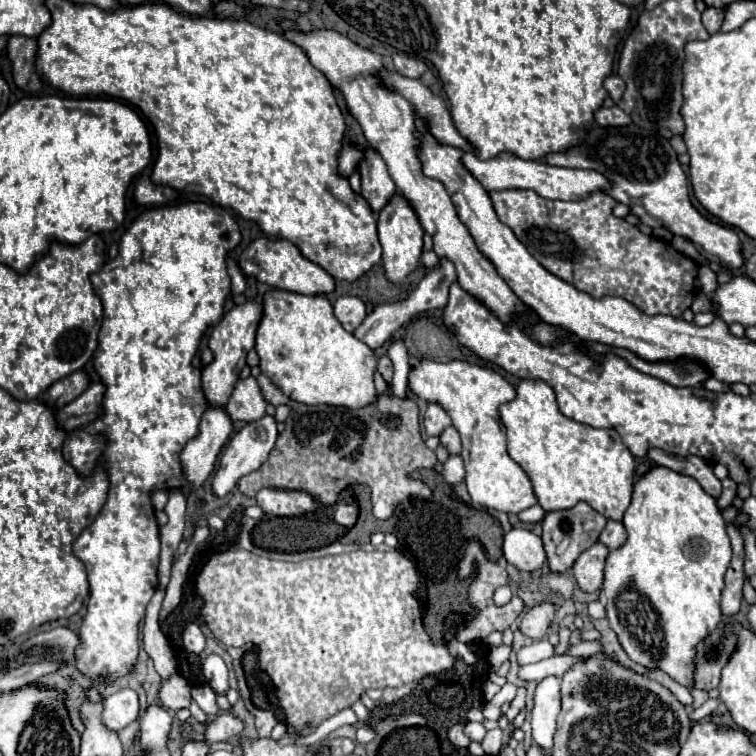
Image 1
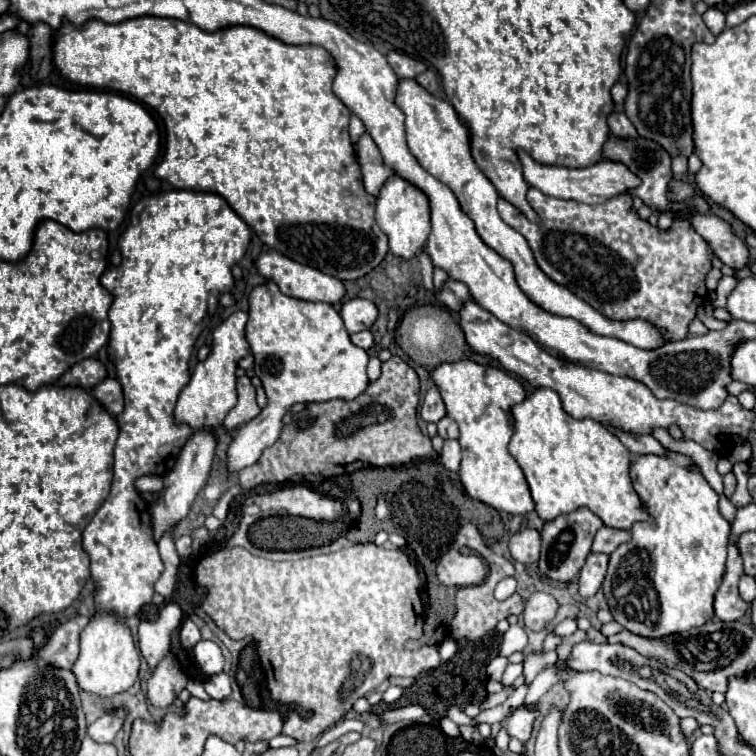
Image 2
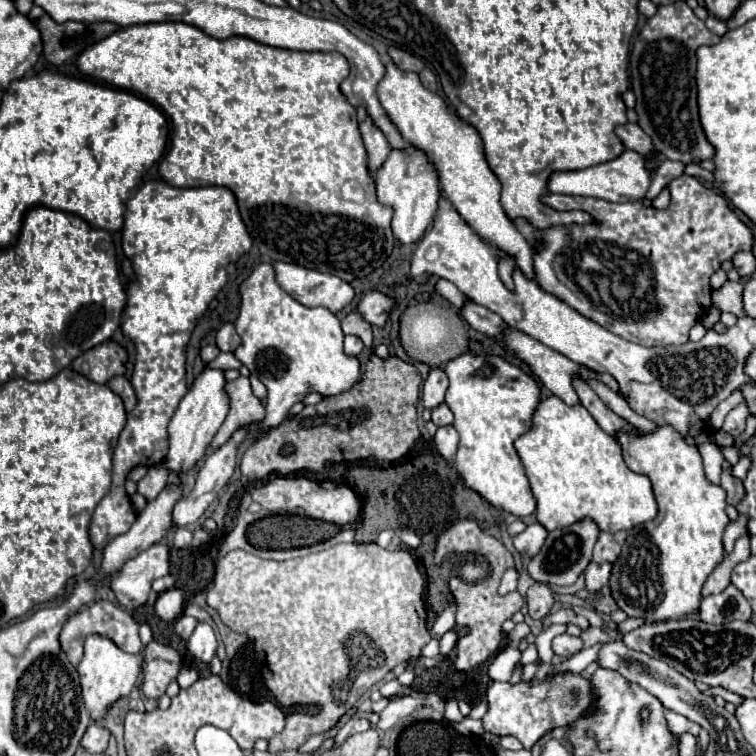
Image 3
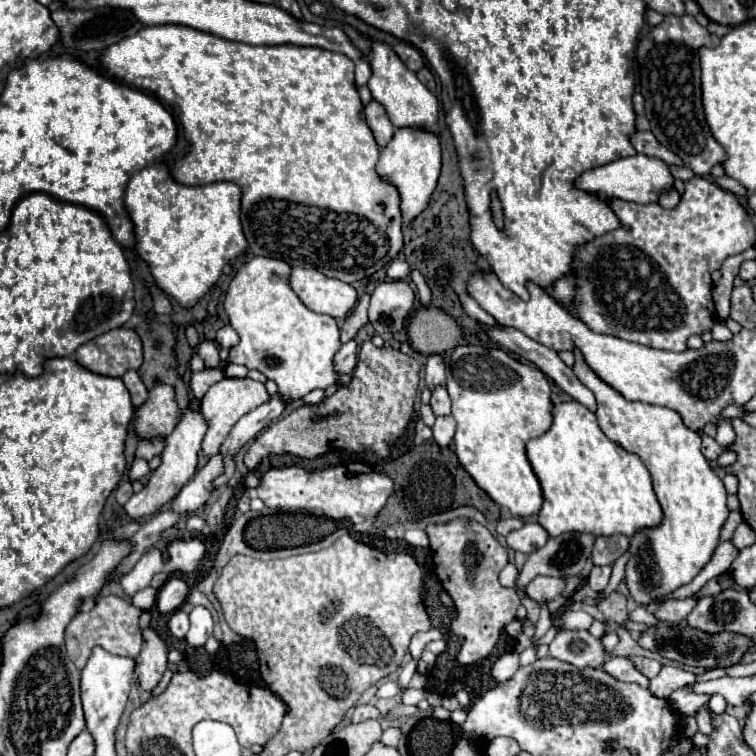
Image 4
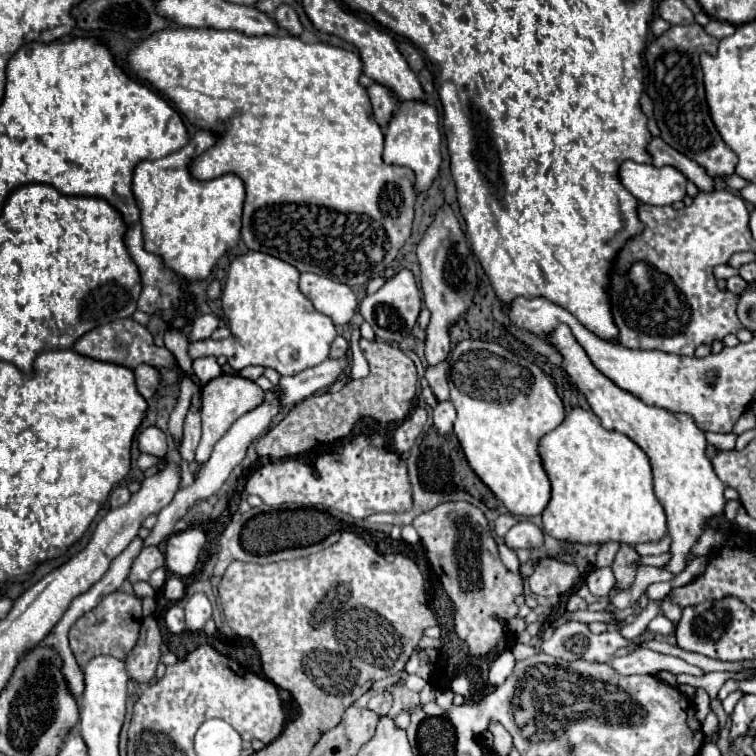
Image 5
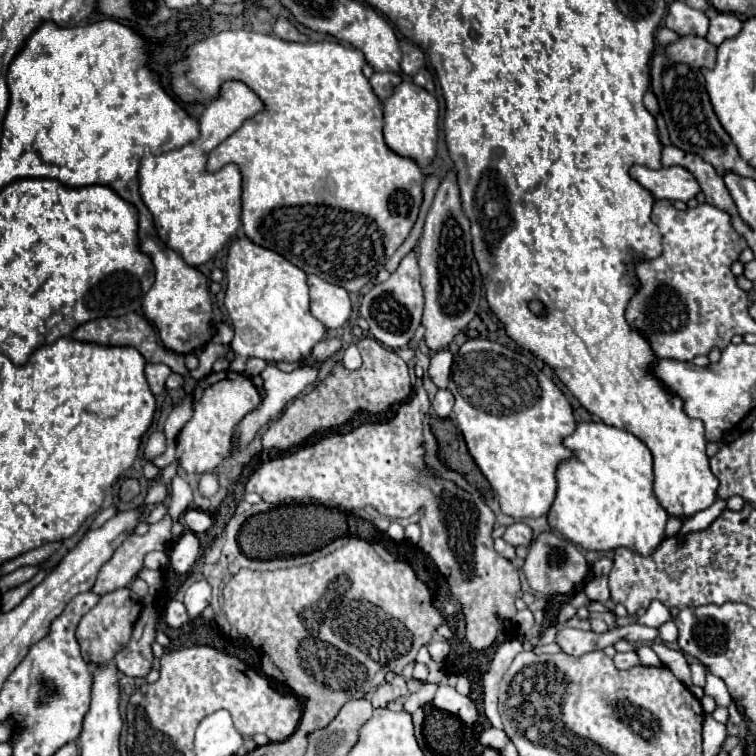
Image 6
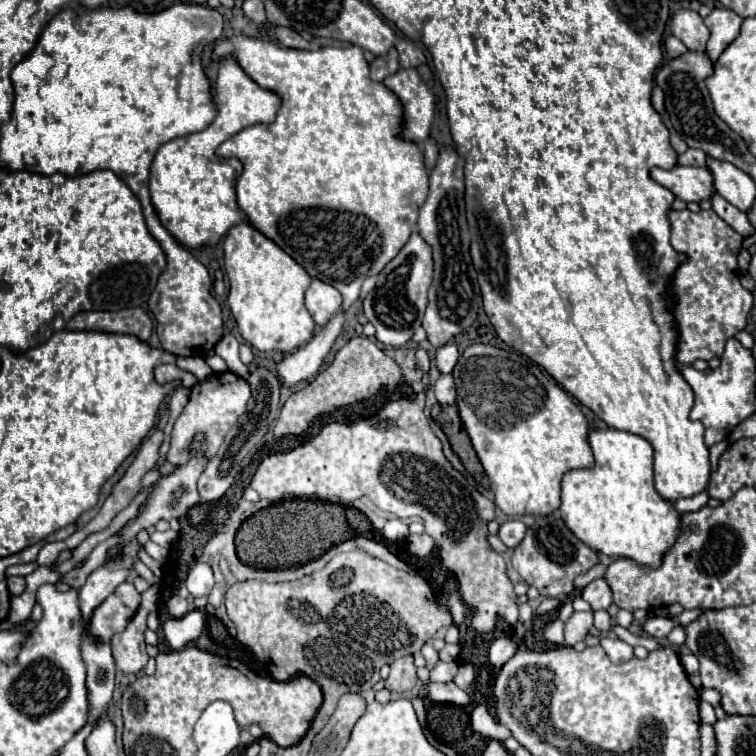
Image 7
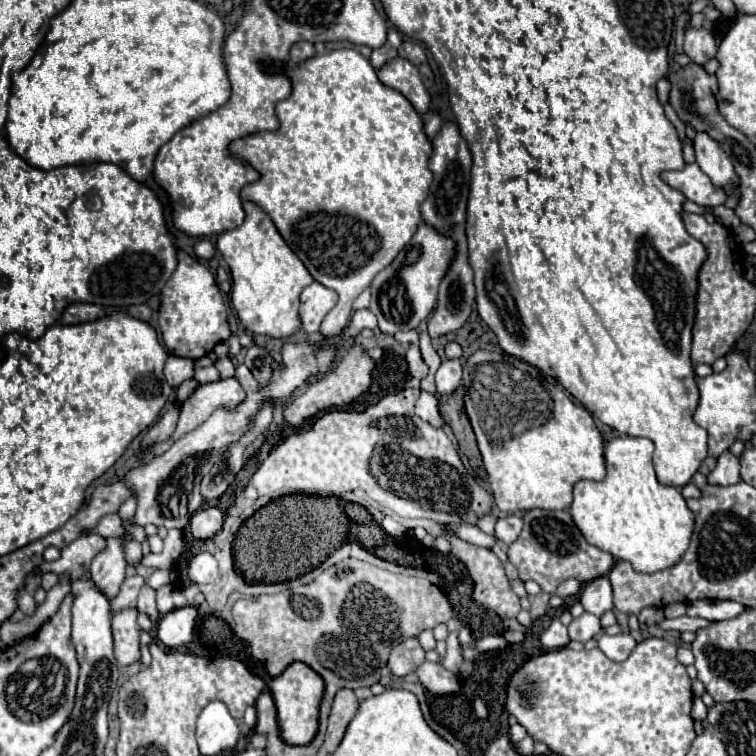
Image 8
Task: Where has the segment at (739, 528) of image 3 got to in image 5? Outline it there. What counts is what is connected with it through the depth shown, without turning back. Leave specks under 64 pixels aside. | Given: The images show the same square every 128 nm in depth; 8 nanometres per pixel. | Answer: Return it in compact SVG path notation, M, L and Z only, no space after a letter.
M648 600L648 606L646 606L644 610L640 610L640 614L636 616L636 620L634 620L632 624L620 628L620 634L622 634L626 640L638 638L638 636L646 630L648 622L660 612L660 604L662 604L662 600Z

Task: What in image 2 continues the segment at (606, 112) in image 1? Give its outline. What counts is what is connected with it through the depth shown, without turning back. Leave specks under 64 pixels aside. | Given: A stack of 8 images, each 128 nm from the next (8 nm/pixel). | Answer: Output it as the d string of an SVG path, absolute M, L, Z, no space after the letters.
M612 112L608 116L608 128L610 128L612 134L616 134L620 138L632 138L632 134L636 134L636 128L624 116L624 112Z

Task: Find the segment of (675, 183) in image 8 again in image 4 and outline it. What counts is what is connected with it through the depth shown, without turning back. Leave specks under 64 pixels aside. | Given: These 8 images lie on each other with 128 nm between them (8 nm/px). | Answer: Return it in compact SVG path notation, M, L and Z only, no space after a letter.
M646 154L618 158L618 160L608 162L604 166L596 166L592 170L586 170L574 180L574 186L578 190L588 192L588 194L594 194L600 198L620 198L620 200L638 202L638 204L658 202L658 196L668 192L672 188L672 184L674 184L674 178L668 170L668 164L660 162L658 158L650 158Z

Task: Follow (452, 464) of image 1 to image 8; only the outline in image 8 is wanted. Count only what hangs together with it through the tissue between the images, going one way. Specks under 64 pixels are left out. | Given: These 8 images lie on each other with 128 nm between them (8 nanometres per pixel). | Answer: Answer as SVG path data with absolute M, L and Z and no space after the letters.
M444 360L436 372L436 392L450 396L462 380L462 366L458 360Z

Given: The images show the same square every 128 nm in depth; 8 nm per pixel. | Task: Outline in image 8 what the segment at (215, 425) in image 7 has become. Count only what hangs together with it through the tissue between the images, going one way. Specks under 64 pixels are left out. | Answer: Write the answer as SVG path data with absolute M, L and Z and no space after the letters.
M222 378L218 382L210 382L210 384L200 384L184 402L180 408L180 420L178 426L174 430L174 434L162 442L152 446L152 454L164 454L178 438L182 438L186 432L194 430L196 426L204 424L210 414L216 408L228 408L234 410L238 404L242 404L246 398L244 388L240 386L240 382L236 378Z

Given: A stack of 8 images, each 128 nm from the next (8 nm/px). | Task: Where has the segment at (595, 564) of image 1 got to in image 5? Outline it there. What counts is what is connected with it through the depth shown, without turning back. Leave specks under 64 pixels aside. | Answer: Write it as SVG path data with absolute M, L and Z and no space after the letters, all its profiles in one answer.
M596 568L588 574L586 584L594 596L608 596L616 584L616 578L612 574L612 568Z

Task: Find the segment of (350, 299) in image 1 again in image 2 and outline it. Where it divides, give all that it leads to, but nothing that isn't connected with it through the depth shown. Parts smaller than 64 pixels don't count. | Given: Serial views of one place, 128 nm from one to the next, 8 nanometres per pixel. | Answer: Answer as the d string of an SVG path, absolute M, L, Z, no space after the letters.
M354 298L354 300L348 300L348 302L342 304L340 316L342 316L344 324L346 324L346 330L350 334L354 334L354 332L372 328L372 324L378 318L378 310L370 300Z

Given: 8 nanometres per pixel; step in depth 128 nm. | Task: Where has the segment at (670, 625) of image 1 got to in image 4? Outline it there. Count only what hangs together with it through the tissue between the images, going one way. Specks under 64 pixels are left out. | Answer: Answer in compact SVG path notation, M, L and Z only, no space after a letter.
M574 350L574 356L574 374L596 396L598 426L612 442L626 452L636 454L652 474L654 492L664 516L658 526L642 528L630 538L630 558L626 562L624 584L628 596L638 606L646 606L654 600L662 602L680 586L690 584L712 558L720 542L720 530L728 518L724 484L700 450L700 434L688 430L674 410L624 400L620 392L602 382L586 366L578 350Z

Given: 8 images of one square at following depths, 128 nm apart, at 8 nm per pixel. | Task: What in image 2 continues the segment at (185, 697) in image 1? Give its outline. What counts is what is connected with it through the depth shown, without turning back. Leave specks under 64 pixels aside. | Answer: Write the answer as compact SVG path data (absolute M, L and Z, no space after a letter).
M168 654L160 666L156 666L152 678L148 680L148 700L152 706L168 708L178 694L186 688L186 674L180 670L178 660L174 654Z

